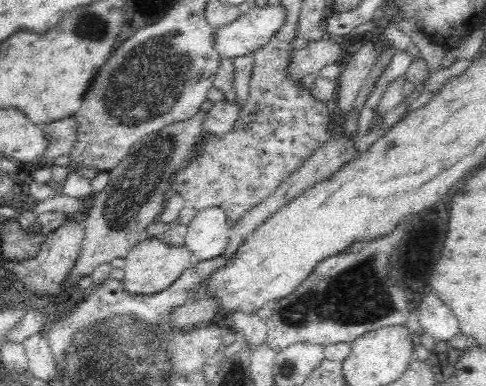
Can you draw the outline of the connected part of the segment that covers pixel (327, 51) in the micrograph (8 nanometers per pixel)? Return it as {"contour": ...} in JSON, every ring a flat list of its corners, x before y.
{"contour":[[331,39,313,41,308,47,295,51,289,63,289,76,300,80,309,75,319,74,325,65,337,62,342,55,342,46]]}

